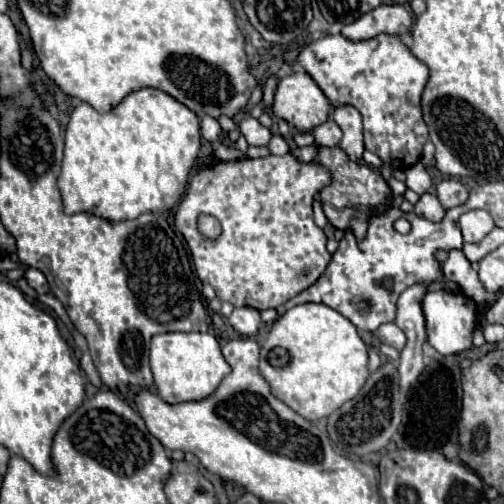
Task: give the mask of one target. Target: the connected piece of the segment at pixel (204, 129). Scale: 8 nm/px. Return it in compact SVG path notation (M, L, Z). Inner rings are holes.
M204 116L202 122L200 122L200 132L202 136L208 140L208 142L216 142L220 136L222 136L222 128L218 124L216 118L212 116Z

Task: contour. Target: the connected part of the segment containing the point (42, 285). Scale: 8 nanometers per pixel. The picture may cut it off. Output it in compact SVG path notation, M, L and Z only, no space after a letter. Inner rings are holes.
M28 268L24 278L28 280L28 284L38 292L38 294L48 294L50 292L50 286L48 286L48 280L46 276L38 270L38 268Z

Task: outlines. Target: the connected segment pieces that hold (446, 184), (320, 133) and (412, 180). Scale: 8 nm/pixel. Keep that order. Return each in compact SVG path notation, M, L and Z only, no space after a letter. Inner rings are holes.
M454 178L442 180L442 182L436 186L436 194L438 194L440 204L442 204L446 210L464 204L466 198L468 198L468 190L464 188L464 184L460 184L460 182L454 180Z
M328 118L324 124L320 124L312 130L312 136L316 140L316 146L334 148L342 140L342 130L338 128L338 124L332 118Z
M418 162L406 170L406 186L410 190L414 190L418 196L424 194L432 186L432 180L430 180L426 168L422 166L422 162Z

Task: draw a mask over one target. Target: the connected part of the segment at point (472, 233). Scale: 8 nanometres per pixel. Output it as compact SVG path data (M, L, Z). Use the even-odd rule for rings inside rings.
M470 210L460 216L460 228L464 242L480 242L492 228L494 222L486 210Z

